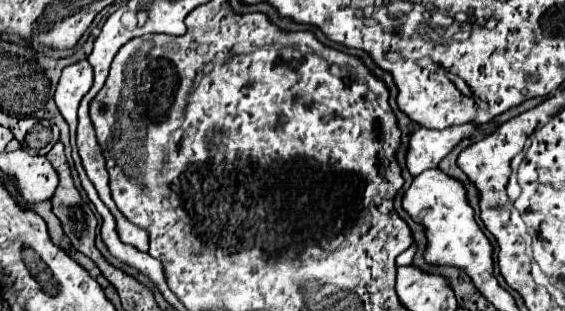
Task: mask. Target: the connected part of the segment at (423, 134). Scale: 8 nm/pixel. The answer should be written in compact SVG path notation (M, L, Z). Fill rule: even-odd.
M453 125L453 127L447 127L447 129L427 129L427 127L421 127L417 129L413 135L411 135L411 141L409 141L409 151L407 151L407 169L411 175L419 175L421 171L425 169L431 169L431 167L437 167L441 163L441 159L445 159L451 149L465 137L469 137L473 133L473 129L477 129L477 125Z

